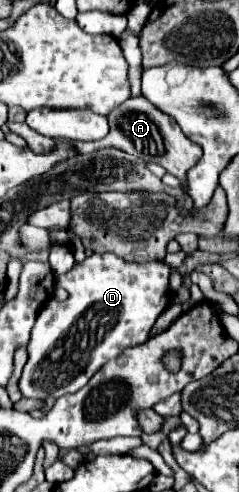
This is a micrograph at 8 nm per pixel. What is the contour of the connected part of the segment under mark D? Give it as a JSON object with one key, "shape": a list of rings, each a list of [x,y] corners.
{"shape":[[[111,252],[93,254],[81,264],[75,264],[67,274],[57,276],[57,286],[65,288],[69,298],[63,302],[49,300],[39,312],[31,330],[31,340],[27,346],[29,360],[19,380],[21,394],[27,398],[61,398],[65,394],[77,392],[105,362],[117,358],[125,348],[145,344],[155,320],[171,306],[169,266],[163,260],[125,262]]]}

